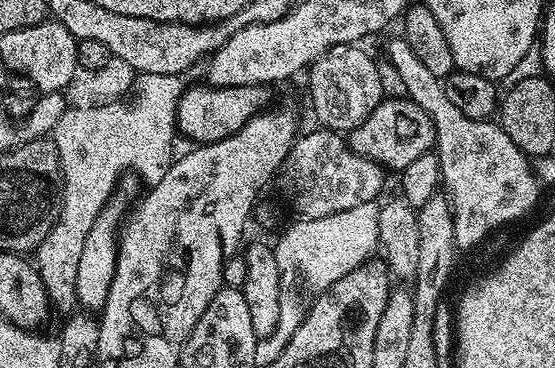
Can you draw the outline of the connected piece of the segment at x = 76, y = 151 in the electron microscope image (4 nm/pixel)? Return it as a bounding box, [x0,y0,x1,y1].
[52,69,197,236]

